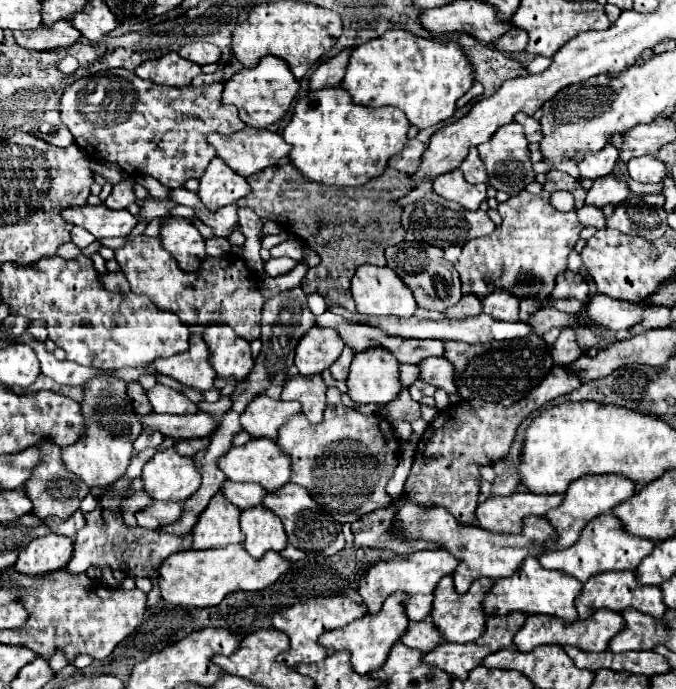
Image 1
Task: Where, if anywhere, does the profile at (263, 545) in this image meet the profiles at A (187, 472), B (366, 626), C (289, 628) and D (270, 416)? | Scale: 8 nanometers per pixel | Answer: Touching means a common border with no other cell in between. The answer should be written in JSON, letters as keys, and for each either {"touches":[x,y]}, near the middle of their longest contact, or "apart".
{"A":"apart","B":"apart","C":"apart","D":"apart"}

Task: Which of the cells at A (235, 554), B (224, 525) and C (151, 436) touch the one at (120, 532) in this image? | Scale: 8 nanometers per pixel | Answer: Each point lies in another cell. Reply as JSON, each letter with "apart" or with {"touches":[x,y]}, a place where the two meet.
{"A":{"touches":[167,558]},"B":{"touches":[192,538]},"C":"apart"}

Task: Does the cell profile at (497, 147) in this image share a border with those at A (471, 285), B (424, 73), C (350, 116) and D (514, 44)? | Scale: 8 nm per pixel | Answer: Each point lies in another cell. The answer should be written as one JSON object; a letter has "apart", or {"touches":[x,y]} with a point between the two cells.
{"A":{"touches":[517,192]},"B":"apart","C":"apart","D":"apart"}

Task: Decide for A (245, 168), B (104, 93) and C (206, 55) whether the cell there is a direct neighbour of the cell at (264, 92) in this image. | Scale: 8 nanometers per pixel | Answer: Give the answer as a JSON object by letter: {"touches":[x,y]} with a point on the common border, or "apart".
{"A":{"touches":[256,127]},"B":{"touches":[231,104]},"C":"apart"}

